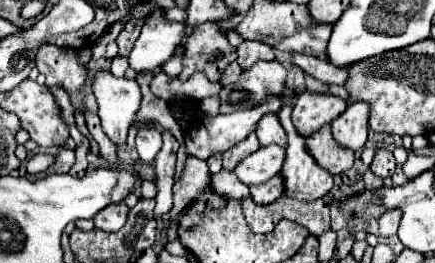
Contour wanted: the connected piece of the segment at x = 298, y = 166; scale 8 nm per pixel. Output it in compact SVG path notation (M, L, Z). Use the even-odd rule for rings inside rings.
M293 104L285 106L285 110L281 110L279 114L279 122L289 136L287 158L281 170L281 178L285 186L283 194L295 200L311 202L329 194L329 190L333 188L333 176L325 174L325 170L321 170L321 166L317 166L313 158L309 158L309 152L305 150L305 138L301 138L297 130L293 130L291 106Z

